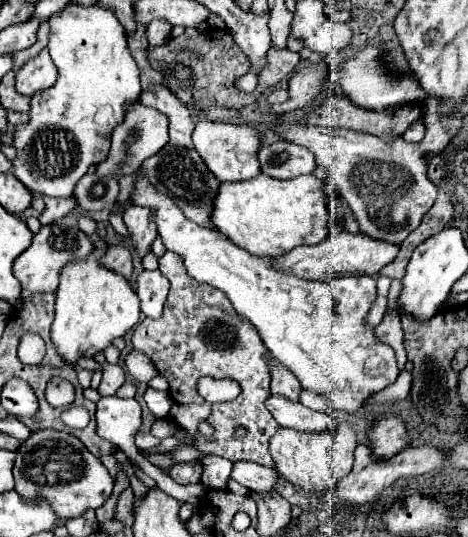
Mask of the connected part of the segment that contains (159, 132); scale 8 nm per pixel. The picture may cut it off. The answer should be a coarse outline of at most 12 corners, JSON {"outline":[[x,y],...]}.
{"outline":[[129,105],[109,157],[81,177],[79,211],[111,209],[133,175],[169,141],[167,117]]}

